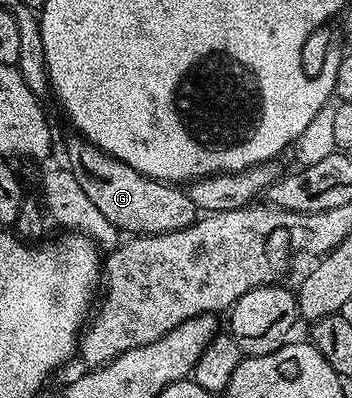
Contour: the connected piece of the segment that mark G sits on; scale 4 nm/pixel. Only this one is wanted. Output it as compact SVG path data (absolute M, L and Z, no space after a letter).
M85 139L77 140L72 142L66 149L66 157L70 160L68 168L79 180L85 194L92 199L93 203L96 203L97 210L119 231L125 231L130 235L174 233L177 229L187 229L187 227L194 224L196 206L192 203L189 192L185 188L174 183L155 181L152 177L146 177L142 173L138 173L131 165L125 165L123 161L117 161L116 158L105 153L102 149L97 149L92 142Z

